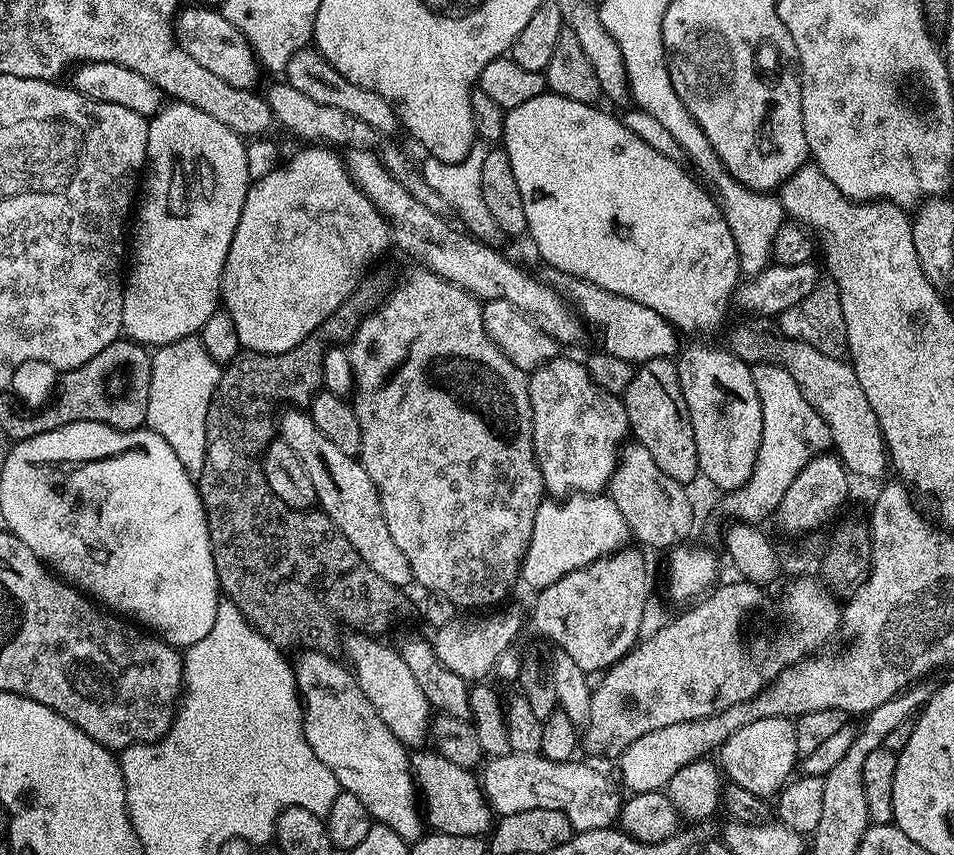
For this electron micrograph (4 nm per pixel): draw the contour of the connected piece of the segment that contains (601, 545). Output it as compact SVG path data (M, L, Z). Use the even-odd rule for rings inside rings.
M577 494L567 498L546 498L538 506L538 514L534 514L534 530L524 551L524 565L520 567L523 583L528 583L532 590L539 590L558 582L558 578L566 578L574 570L582 566L590 566L603 556L625 547L629 543L630 533L626 518L622 518L622 510L614 506L612 497L607 494Z

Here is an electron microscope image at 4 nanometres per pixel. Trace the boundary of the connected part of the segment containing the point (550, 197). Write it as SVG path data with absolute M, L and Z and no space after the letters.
M547 90L538 98L530 98L530 102L522 102L522 106L507 109L504 117L504 152L510 158L510 166L514 170L514 182L518 182L518 194L522 194L522 206L526 210L527 239L532 239L536 252L545 261L547 267L557 268L558 271L572 275L576 279L593 283L594 286L618 294L624 298L633 299L650 310L657 311L668 319L681 333L712 332L724 320L728 312L728 304L733 303L737 284L742 279L740 259L734 242L734 234L730 234L730 226L726 222L719 203L713 193L703 183L692 181L693 173L683 163L658 154L638 138L631 130L626 130L623 119L619 115L611 116L603 112L596 104L570 102L570 98L555 96Z

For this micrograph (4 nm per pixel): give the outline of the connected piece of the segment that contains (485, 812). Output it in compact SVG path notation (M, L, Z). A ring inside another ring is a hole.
M435 750L413 751L410 759L416 786L422 797L422 812L429 829L446 834L483 837L493 827L492 808L488 805L479 779L469 769L454 766L454 762L442 758Z

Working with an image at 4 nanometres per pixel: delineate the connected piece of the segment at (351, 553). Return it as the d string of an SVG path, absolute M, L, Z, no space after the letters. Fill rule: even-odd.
M375 274L369 275L367 279L361 283L360 287L352 293L352 297L318 329L318 335L306 336L303 340L293 343L292 347L285 350L282 354L274 354L273 356L270 354L262 354L261 352L241 351L240 355L223 369L220 384L216 387L216 393L212 395L210 410L206 414L208 445L206 446L206 454L204 455L202 474L198 478L198 487L200 490L200 500L204 503L204 513L208 519L208 533L210 534L210 542L212 543L212 557L214 558L214 566L216 567L216 577L220 580L220 591L227 599L234 602L234 606L238 606L238 610L242 610L242 614L251 622L254 630L261 632L275 648L281 650L296 648L295 650L328 652L329 649L331 649L331 644L336 640L336 620L341 620L342 623L349 624L349 629L352 630L367 630L372 634L380 634L380 631L391 622L392 615L404 604L404 596L400 593L403 591L401 591L397 585L378 578L378 574L374 574L374 570L370 570L370 566L366 566L366 562L362 562L362 554L358 554L358 550L354 550L354 546L350 546L346 534L342 534L342 530L338 530L338 526L334 526L334 522L325 512L286 506L286 502L282 502L282 498L278 498L274 494L274 490L270 490L270 486L266 482L266 474L264 473L264 451L267 450L270 441L274 439L274 412L272 416L272 407L274 407L275 404L280 404L279 406L311 405L316 393L323 389L322 362L324 361L326 344L323 344L318 337L321 336L322 339L329 340L327 343L332 346L339 345L341 342L351 341L362 317L369 310L377 307L378 301L385 295L385 292L386 287L384 288L383 278L375 276Z

